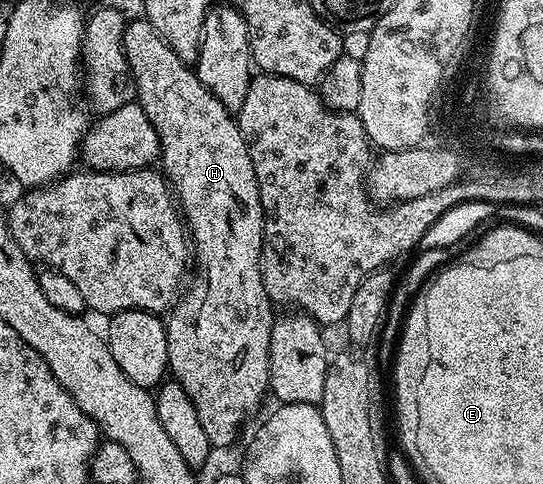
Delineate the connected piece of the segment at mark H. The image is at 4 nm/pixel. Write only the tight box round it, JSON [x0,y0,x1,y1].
[123,17,277,448]

